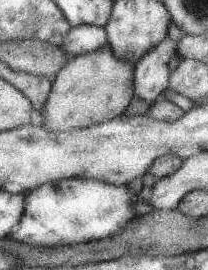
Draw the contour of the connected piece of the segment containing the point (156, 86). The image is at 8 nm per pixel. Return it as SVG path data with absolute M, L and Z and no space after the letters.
M166 36L135 62L133 96L150 106L169 89L167 64L171 58L177 58L176 52L176 43Z

